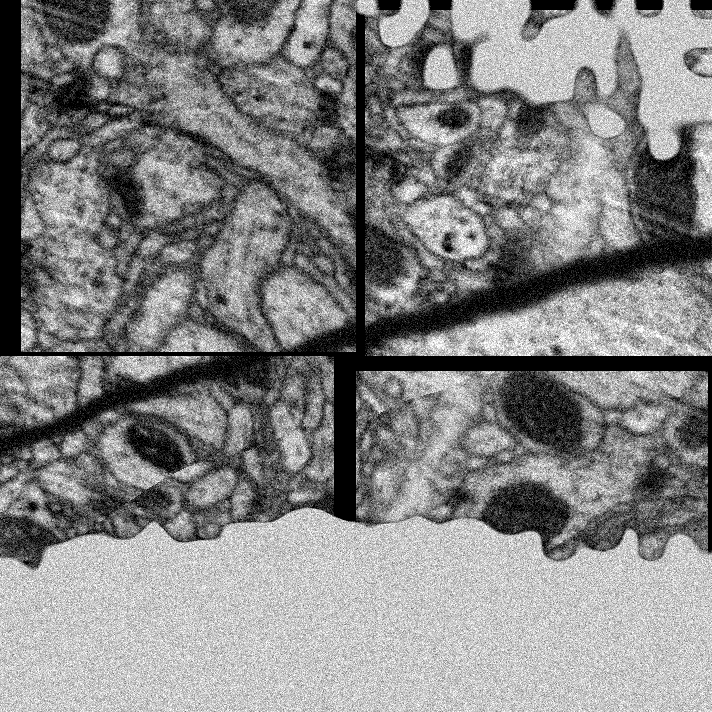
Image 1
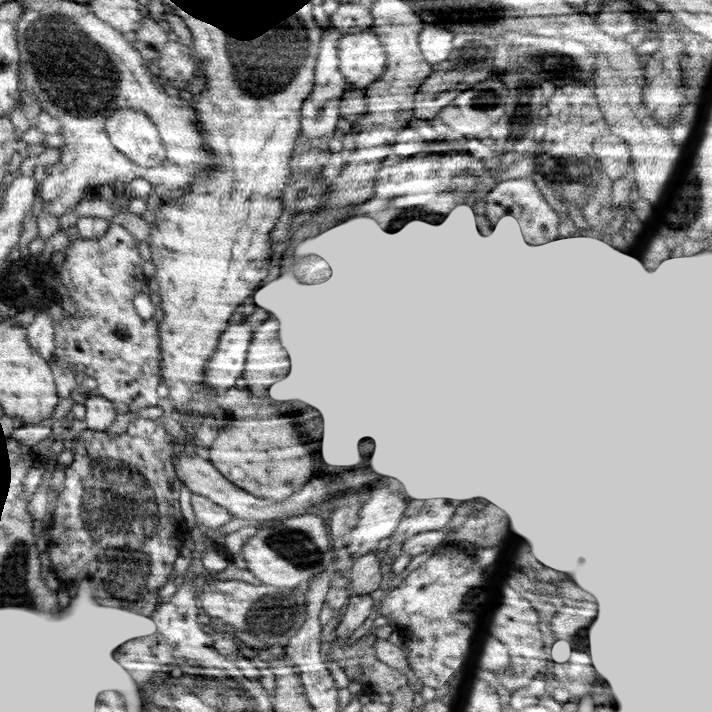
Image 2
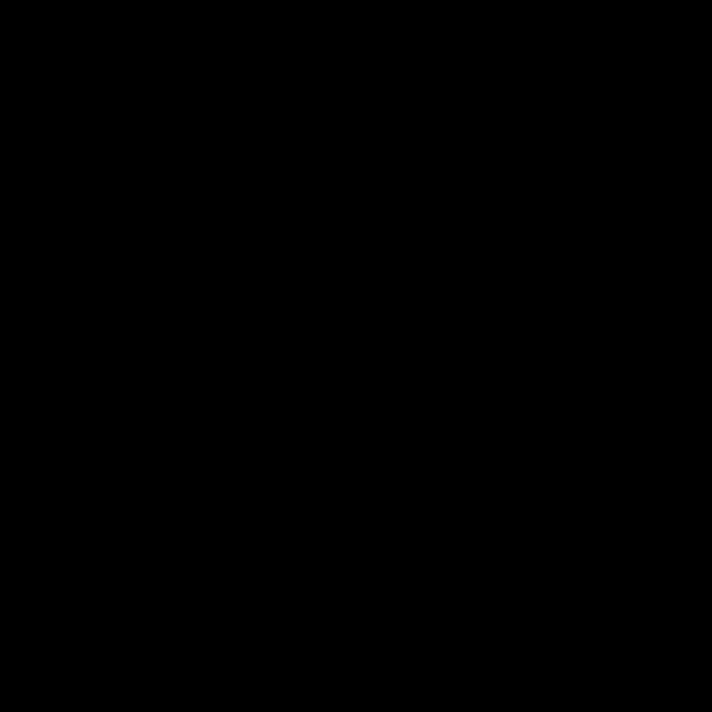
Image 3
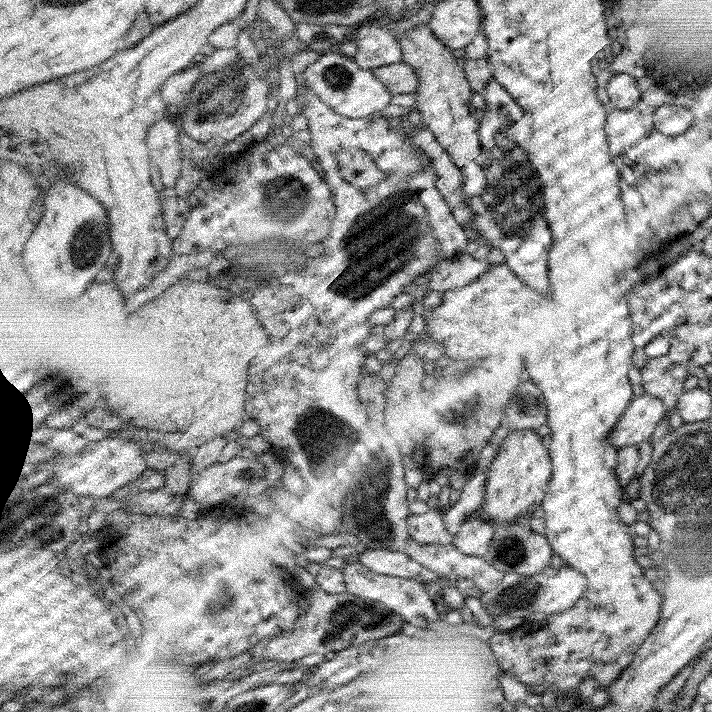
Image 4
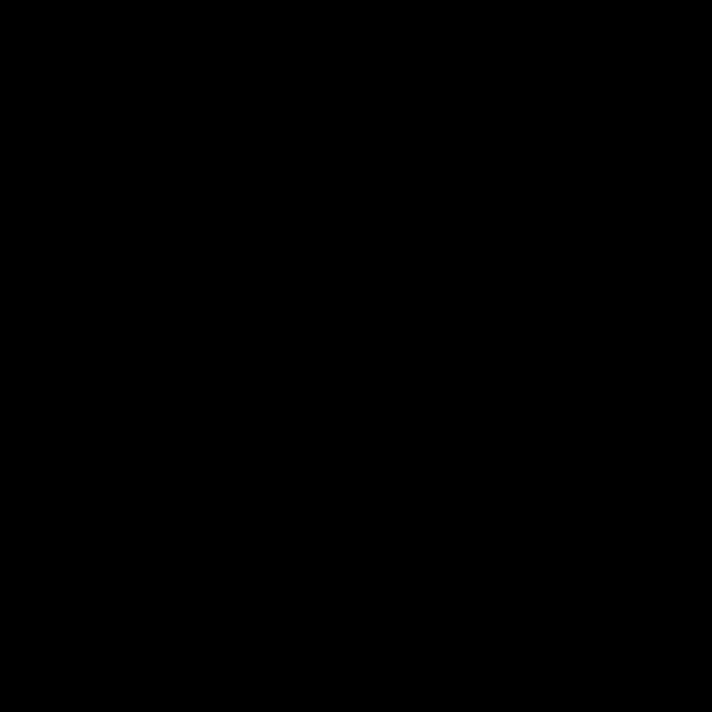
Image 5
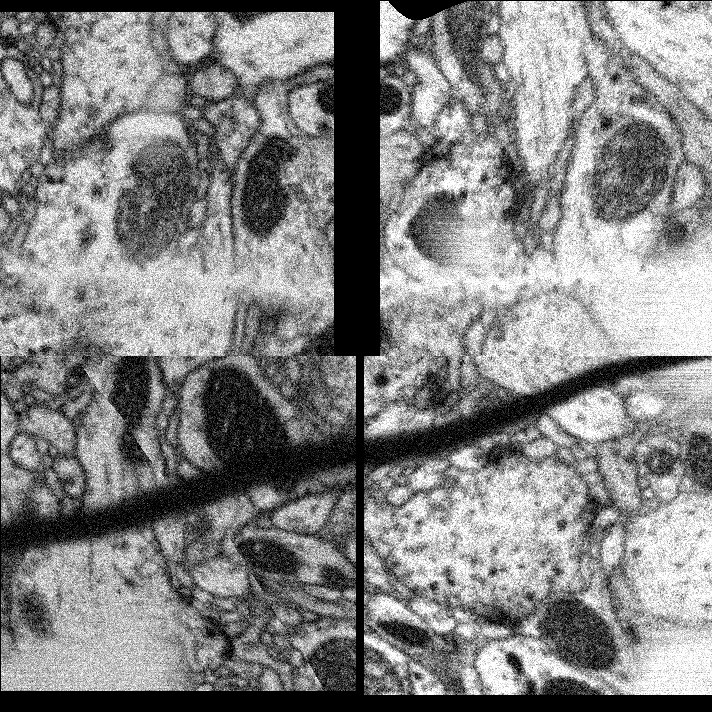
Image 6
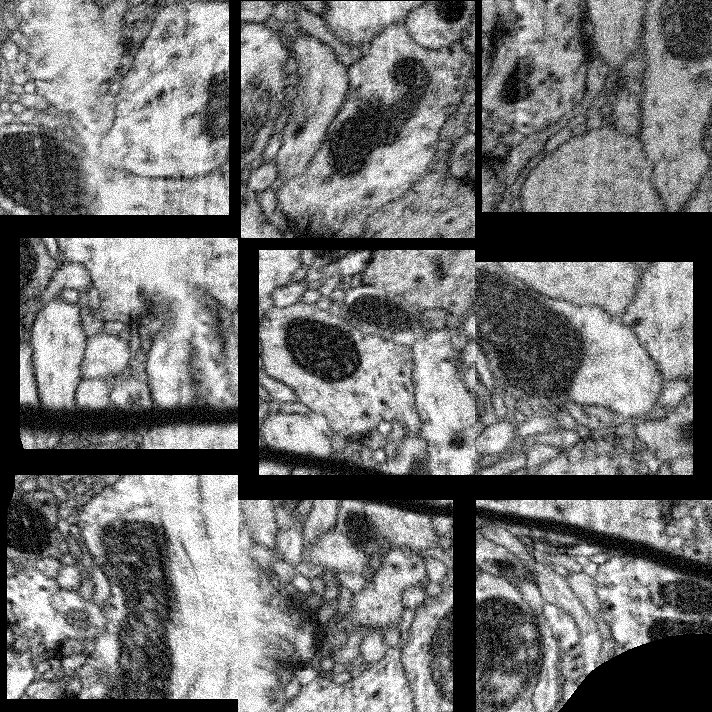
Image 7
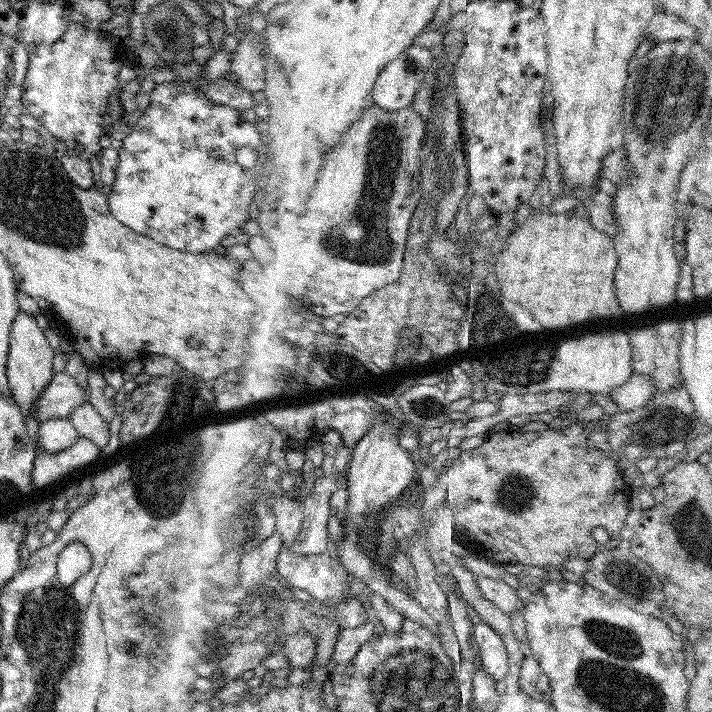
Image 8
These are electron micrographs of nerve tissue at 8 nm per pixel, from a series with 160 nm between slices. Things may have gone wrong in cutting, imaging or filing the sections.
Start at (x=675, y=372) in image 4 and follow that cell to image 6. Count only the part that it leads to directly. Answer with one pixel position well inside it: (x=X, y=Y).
(x=168, y=337)

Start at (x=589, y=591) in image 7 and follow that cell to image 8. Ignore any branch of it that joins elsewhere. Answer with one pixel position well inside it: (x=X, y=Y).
(x=495, y=591)

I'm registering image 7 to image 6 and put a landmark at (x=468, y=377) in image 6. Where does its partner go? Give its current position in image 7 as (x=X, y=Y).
(x=482, y=283)

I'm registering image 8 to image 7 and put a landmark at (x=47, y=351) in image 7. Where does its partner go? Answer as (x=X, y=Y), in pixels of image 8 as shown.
(x=19, y=381)

